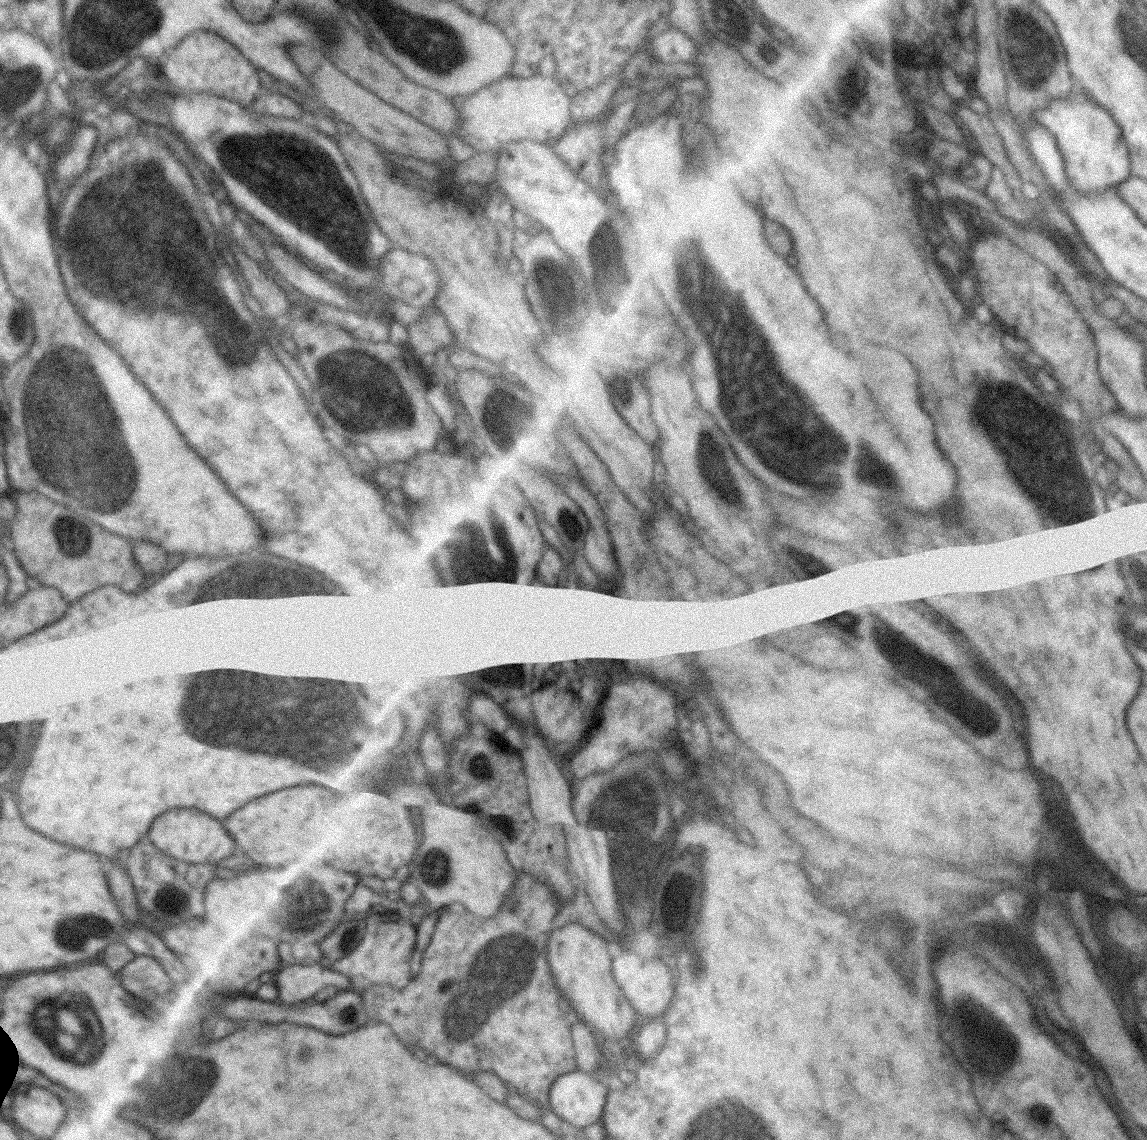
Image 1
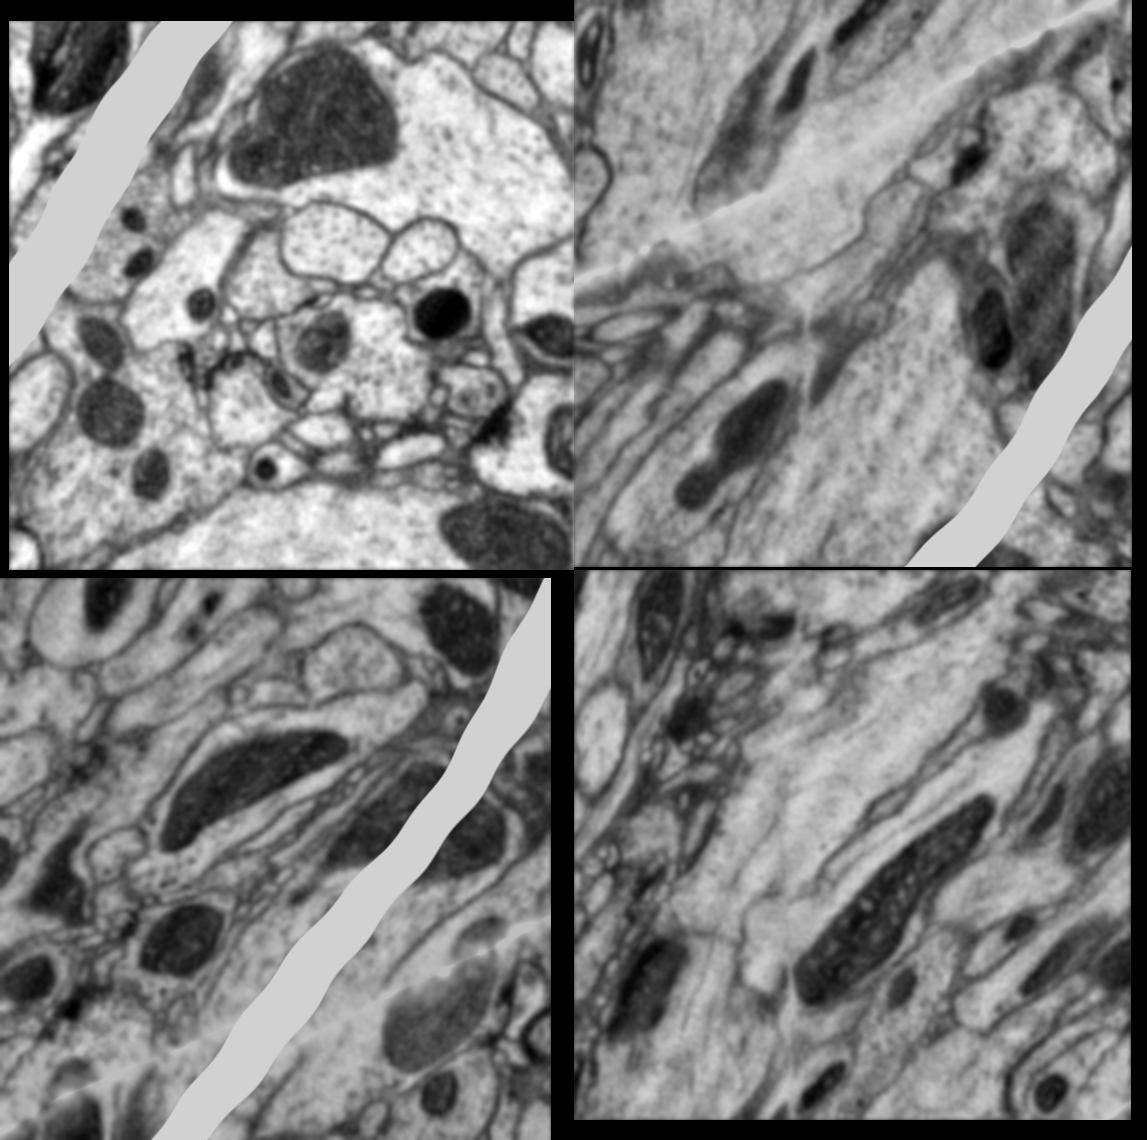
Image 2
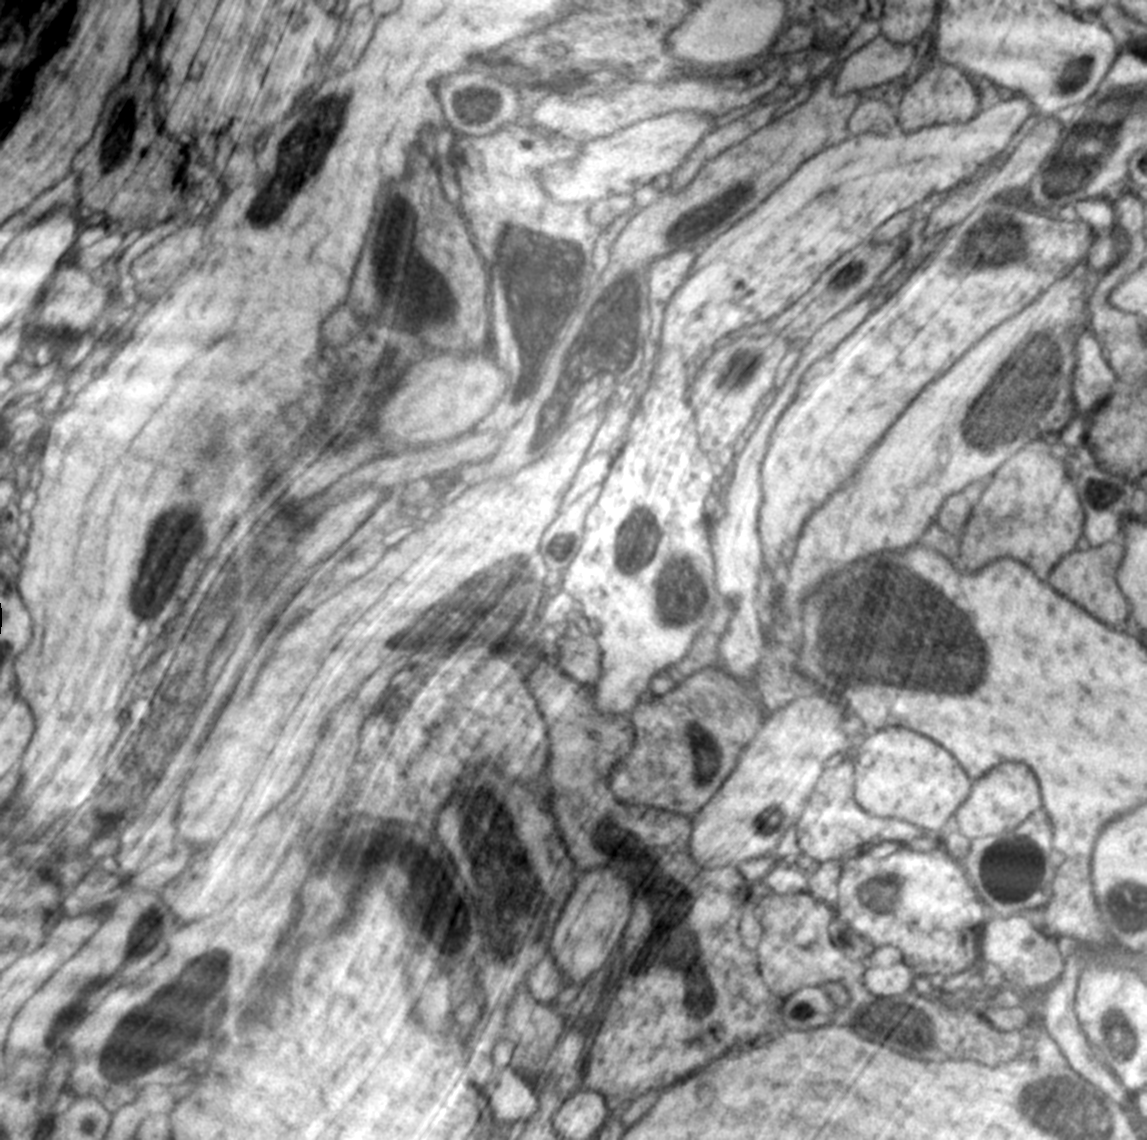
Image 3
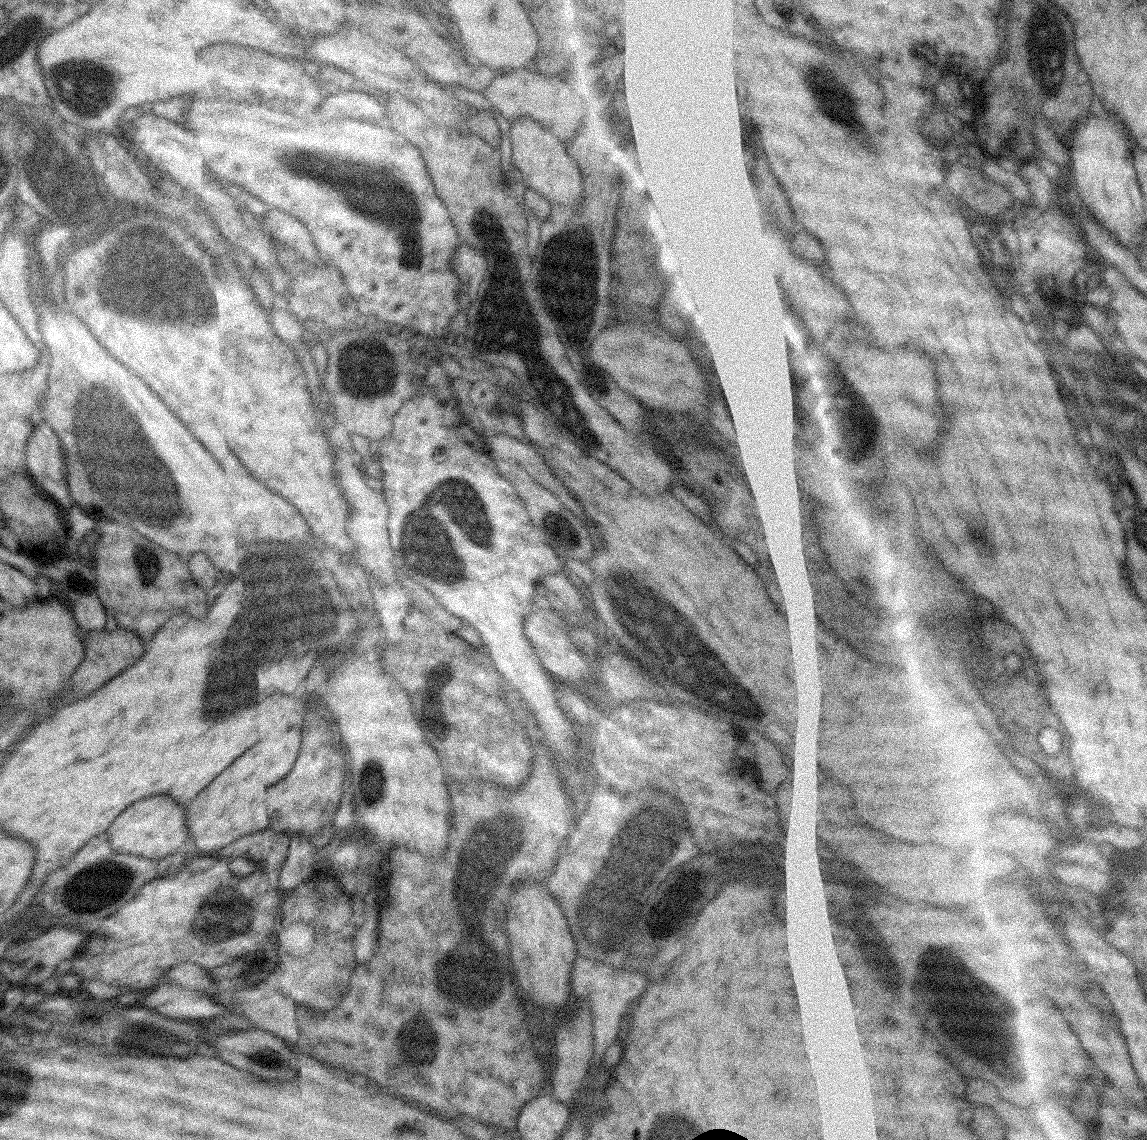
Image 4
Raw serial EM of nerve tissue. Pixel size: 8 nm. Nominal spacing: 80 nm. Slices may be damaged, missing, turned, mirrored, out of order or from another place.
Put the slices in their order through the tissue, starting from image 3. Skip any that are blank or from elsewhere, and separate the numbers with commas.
3, 4, 2, 1

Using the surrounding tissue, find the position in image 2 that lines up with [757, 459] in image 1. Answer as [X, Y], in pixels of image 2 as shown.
[860, 989]

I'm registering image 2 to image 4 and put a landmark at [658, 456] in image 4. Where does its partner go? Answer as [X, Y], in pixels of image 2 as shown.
[961, 983]

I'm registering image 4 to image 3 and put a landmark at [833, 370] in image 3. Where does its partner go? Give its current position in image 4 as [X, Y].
[280, 377]

